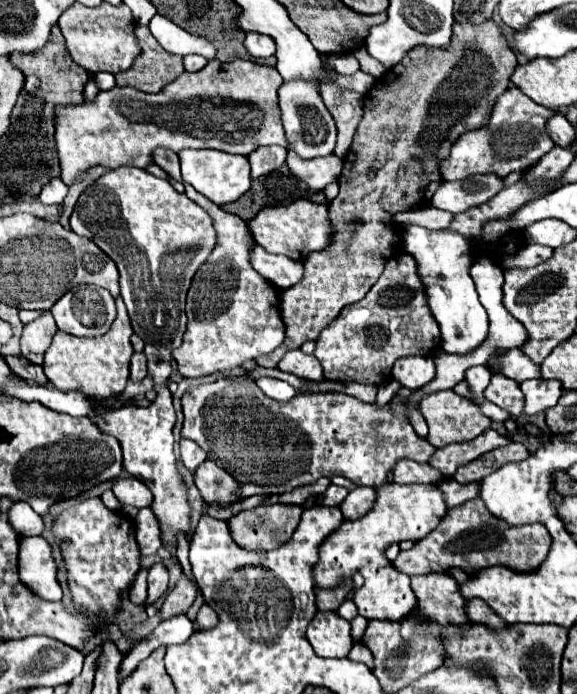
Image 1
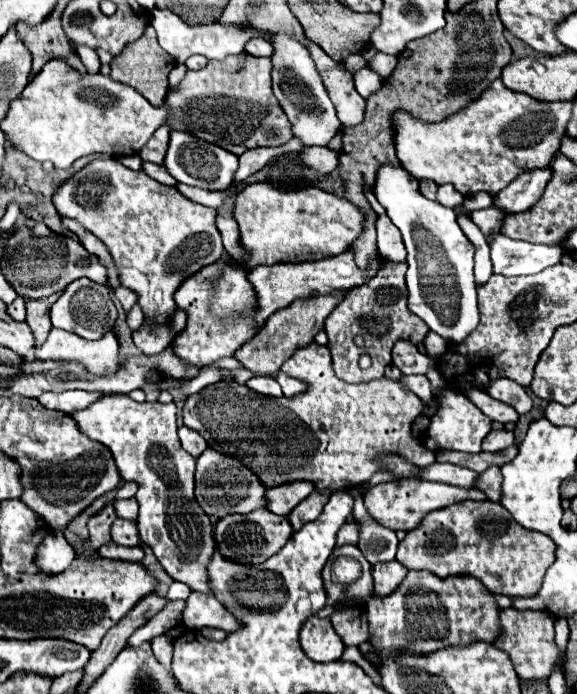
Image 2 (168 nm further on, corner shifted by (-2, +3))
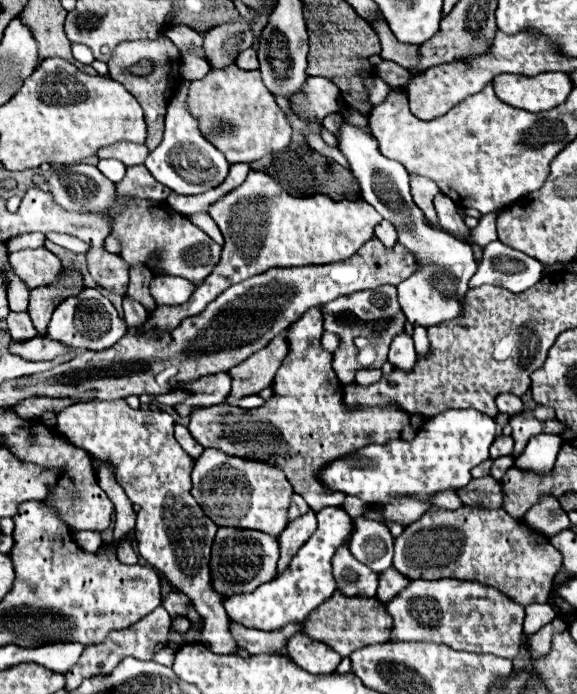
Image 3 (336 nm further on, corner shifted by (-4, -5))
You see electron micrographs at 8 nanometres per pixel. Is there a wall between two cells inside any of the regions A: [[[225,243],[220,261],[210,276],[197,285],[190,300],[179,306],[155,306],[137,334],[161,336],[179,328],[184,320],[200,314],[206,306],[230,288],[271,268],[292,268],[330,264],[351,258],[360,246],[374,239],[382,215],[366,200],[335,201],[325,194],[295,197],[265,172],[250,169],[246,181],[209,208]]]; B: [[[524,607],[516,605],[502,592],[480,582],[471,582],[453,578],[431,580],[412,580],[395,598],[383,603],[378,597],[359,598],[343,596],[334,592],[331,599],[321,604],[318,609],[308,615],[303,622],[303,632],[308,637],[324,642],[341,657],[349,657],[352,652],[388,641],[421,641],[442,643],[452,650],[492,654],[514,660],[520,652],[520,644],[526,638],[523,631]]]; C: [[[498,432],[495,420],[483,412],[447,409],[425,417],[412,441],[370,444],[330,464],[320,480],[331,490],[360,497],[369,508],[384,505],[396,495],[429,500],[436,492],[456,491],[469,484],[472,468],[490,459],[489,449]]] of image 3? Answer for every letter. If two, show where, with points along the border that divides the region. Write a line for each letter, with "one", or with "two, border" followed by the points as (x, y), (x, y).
A: one
B: two, border (385, 603), (385, 612), (392, 621), (389, 633), (390, 640)
C: one

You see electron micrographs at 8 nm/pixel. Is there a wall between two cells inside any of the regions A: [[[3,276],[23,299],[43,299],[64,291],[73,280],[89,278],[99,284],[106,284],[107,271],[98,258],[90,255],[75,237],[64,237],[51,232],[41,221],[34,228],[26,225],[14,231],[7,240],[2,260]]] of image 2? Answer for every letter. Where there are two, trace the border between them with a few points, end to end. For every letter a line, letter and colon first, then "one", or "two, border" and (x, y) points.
A: one

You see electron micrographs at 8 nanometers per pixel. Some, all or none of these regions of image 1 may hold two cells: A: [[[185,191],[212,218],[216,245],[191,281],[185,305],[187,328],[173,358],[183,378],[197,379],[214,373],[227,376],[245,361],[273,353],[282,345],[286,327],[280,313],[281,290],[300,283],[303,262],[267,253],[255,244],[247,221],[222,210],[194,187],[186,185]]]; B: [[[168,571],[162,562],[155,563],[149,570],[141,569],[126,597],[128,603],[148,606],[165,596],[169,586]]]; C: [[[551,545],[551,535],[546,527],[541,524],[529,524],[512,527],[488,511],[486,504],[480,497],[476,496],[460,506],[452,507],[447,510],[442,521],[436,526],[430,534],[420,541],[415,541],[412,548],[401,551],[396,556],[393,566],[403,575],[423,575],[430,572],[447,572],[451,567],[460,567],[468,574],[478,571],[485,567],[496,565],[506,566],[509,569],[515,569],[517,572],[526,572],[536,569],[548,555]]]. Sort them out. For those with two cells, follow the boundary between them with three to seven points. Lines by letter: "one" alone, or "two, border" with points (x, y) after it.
A: two, border (255, 244), (250, 251), (251, 264), (280, 290)
B: two, border (148, 570), (146, 574), (147, 596), (145, 604)
C: one

